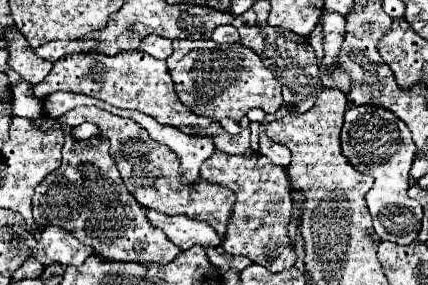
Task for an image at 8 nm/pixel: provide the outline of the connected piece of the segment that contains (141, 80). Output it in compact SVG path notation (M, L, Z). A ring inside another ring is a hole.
M137 50L133 52L119 52L115 56L105 56L99 52L79 52L79 54L69 54L53 62L51 72L47 78L35 86L31 86L31 92L35 98L47 98L49 94L57 90L69 90L77 94L87 94L93 98L99 98L103 102L109 102L111 106L117 108L129 108L129 110L139 110L143 114L153 116L161 124L169 124L179 128L185 134L211 134L215 136L215 144L223 152L231 152L237 156L247 156L251 158L255 152L249 146L249 130L243 130L239 136L229 136L219 122L209 120L209 118L199 118L193 116L191 110L187 110L173 88L171 74L167 70L167 64L163 60L151 58L149 54L139 54Z

